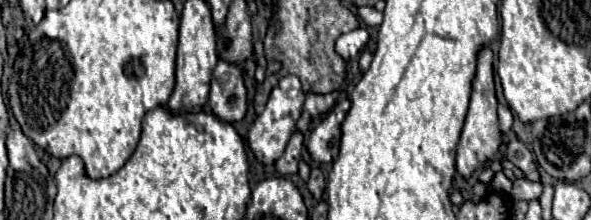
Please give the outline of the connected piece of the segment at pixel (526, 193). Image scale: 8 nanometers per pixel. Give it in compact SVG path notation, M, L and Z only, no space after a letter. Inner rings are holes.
M515 179L512 191L512 198L515 201L533 201L533 199L539 199L543 185L541 182L535 183L526 179Z

